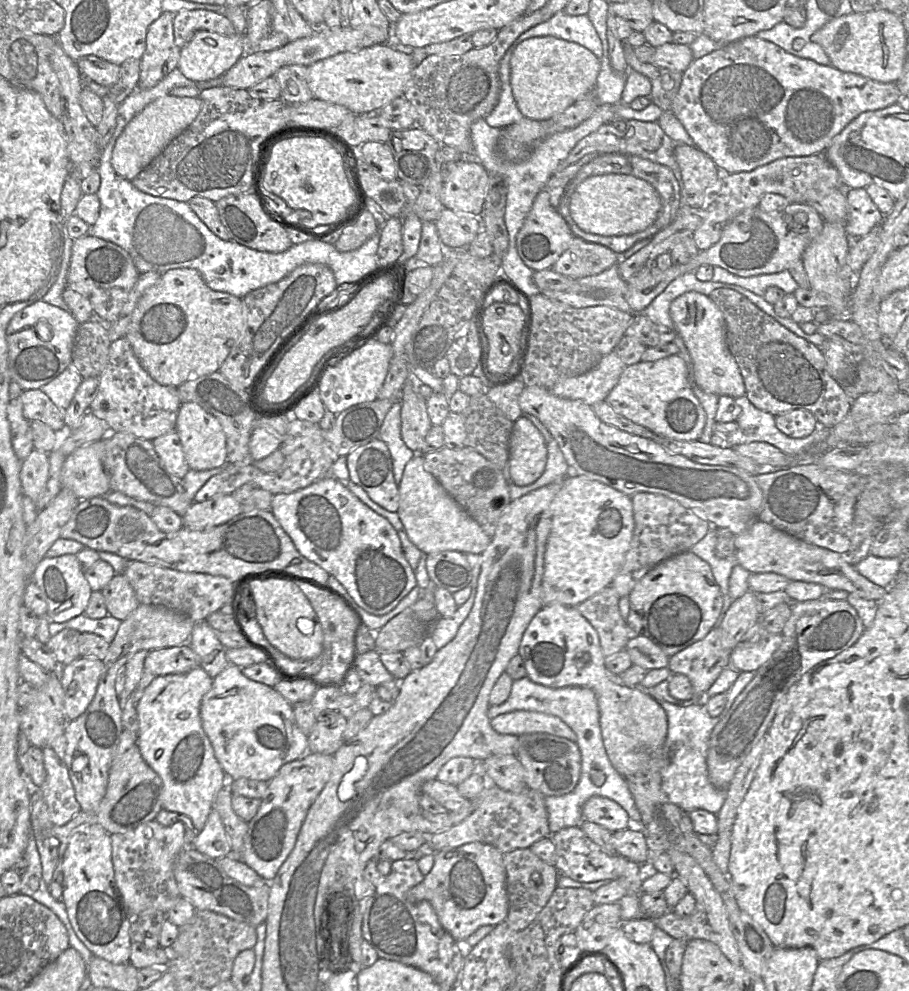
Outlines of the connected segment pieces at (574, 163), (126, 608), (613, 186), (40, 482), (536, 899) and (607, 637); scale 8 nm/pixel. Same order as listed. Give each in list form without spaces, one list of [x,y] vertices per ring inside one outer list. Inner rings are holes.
[[[628,120],[626,129],[622,132],[618,132],[611,123],[606,123],[577,143],[567,158],[557,167],[548,179],[543,190],[549,194],[550,204],[552,207],[558,209],[561,197],[567,184],[575,177],[581,167],[595,157],[608,153],[639,156],[652,162],[664,165],[671,169],[679,185],[682,186],[680,170],[674,156],[674,148],[674,142],[664,133],[657,121],[642,122],[637,120]]]
[[[122,573],[116,574],[101,592],[108,614],[121,621],[140,604],[131,584]]]
[[[625,174],[592,176],[570,196],[569,213],[579,229],[600,236],[631,235],[645,230],[657,219],[661,198],[647,181]]]
[[[33,449],[21,463],[20,481],[22,491],[34,503],[40,496],[49,474],[49,454]]]
[[[530,848],[516,849],[503,855],[506,868],[508,915],[505,921],[514,931],[525,929],[544,908],[557,887],[558,870],[535,855]]]
[[[608,586],[575,607],[596,630],[606,659],[625,650],[631,638],[630,630],[619,611],[619,599],[615,590]]]

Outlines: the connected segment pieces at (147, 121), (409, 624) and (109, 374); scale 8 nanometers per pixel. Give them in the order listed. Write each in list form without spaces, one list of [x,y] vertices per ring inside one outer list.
[[[165,95],[148,104],[124,128],[114,146],[111,163],[116,174],[128,181],[136,178],[168,144],[187,129],[198,116],[202,106],[199,97]]]
[[[418,599],[376,633],[374,650],[385,654],[419,646],[432,634],[439,617],[435,602]]]
[[[126,337],[111,343],[108,364],[99,377],[98,392],[89,411],[105,420],[110,432],[131,433],[154,440],[176,429],[181,404],[178,387],[164,386],[155,381],[141,366]]]

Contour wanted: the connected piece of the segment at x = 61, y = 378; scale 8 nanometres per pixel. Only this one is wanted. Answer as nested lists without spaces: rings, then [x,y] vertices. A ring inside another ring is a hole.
[[[71,363],[58,377],[44,385],[41,390],[57,407],[66,410],[82,381],[83,378],[75,365]]]

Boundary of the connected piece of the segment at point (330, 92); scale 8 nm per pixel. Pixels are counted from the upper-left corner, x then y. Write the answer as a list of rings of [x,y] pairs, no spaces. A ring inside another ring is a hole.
[[[378,44],[354,52],[343,52],[308,67],[308,85],[319,100],[341,105],[359,114],[377,114],[394,99],[402,97],[415,63],[411,55],[388,44]]]

